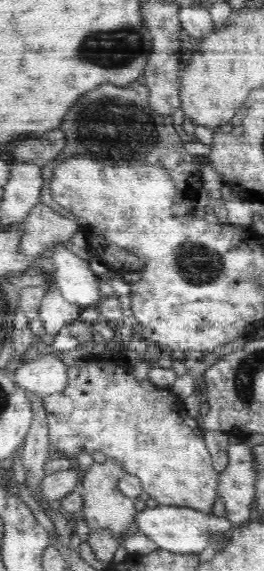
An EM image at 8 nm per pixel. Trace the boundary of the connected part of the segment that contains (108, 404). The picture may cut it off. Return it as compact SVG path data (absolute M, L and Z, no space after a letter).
M96 350L91 352L91 356L87 359L87 363L84 367L69 367L67 374L68 385L63 391L42 397L42 402L44 403L46 411L50 448L52 450L57 450L61 456L66 456L71 459L76 459L80 454L89 454L89 456L92 456L95 452L99 451L109 460L120 461L124 473L138 477L142 485L142 490L159 503L167 504L168 506L181 505L183 507L190 507L191 509L212 515L211 509L218 497L217 482L220 473L212 464L212 456L209 454L205 441L202 438L203 434L197 431L197 429L181 429L181 427L185 425L187 413L183 413L184 404L174 393L171 395L171 393L167 393L167 389L157 389L157 387L152 385L148 380L139 381L139 379L135 379L132 373L132 367L126 359L111 357L109 361L105 361L101 359Z

